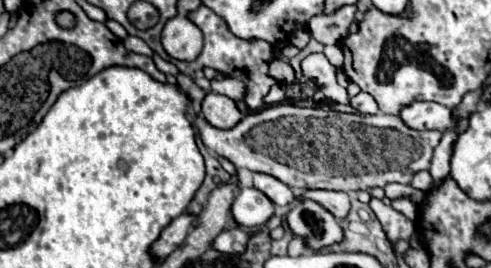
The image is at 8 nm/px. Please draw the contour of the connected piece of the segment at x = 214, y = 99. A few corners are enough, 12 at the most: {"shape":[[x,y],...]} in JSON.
{"shape":[[216,92],[202,102],[204,118],[220,130],[242,120],[236,102]]}

